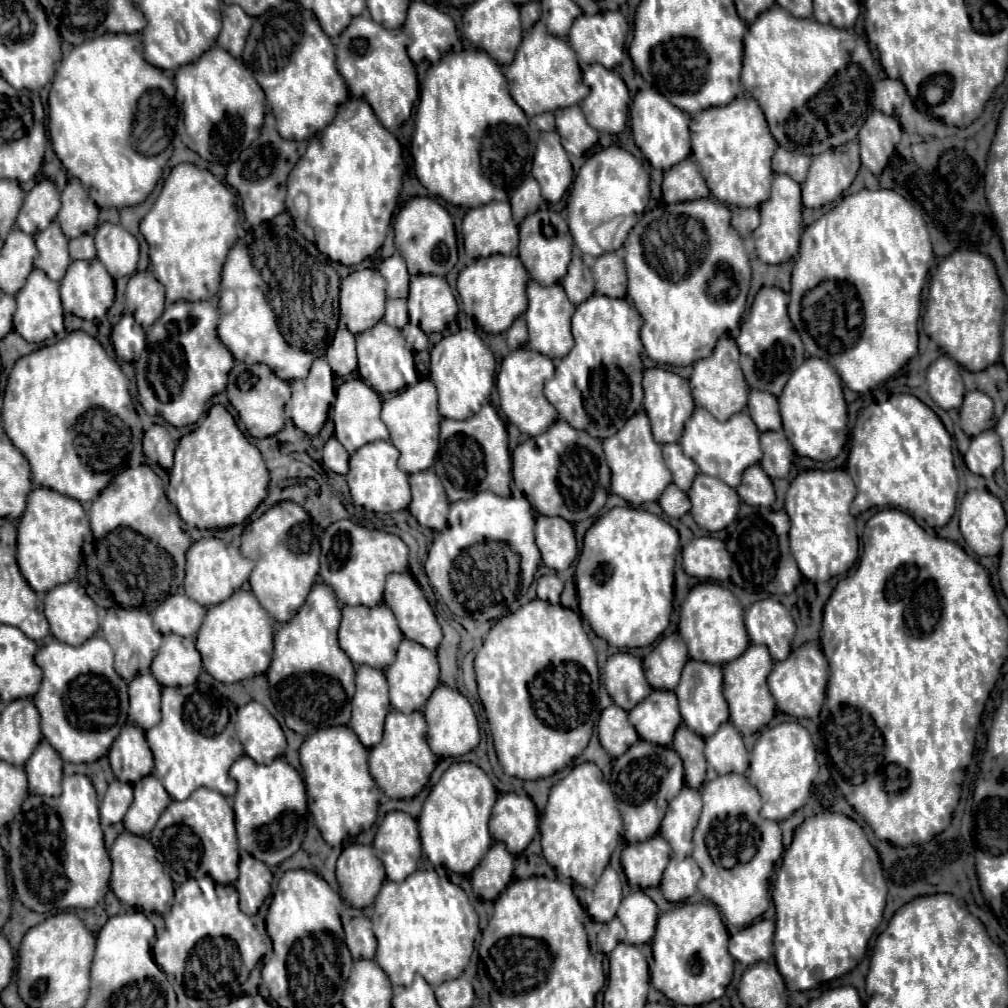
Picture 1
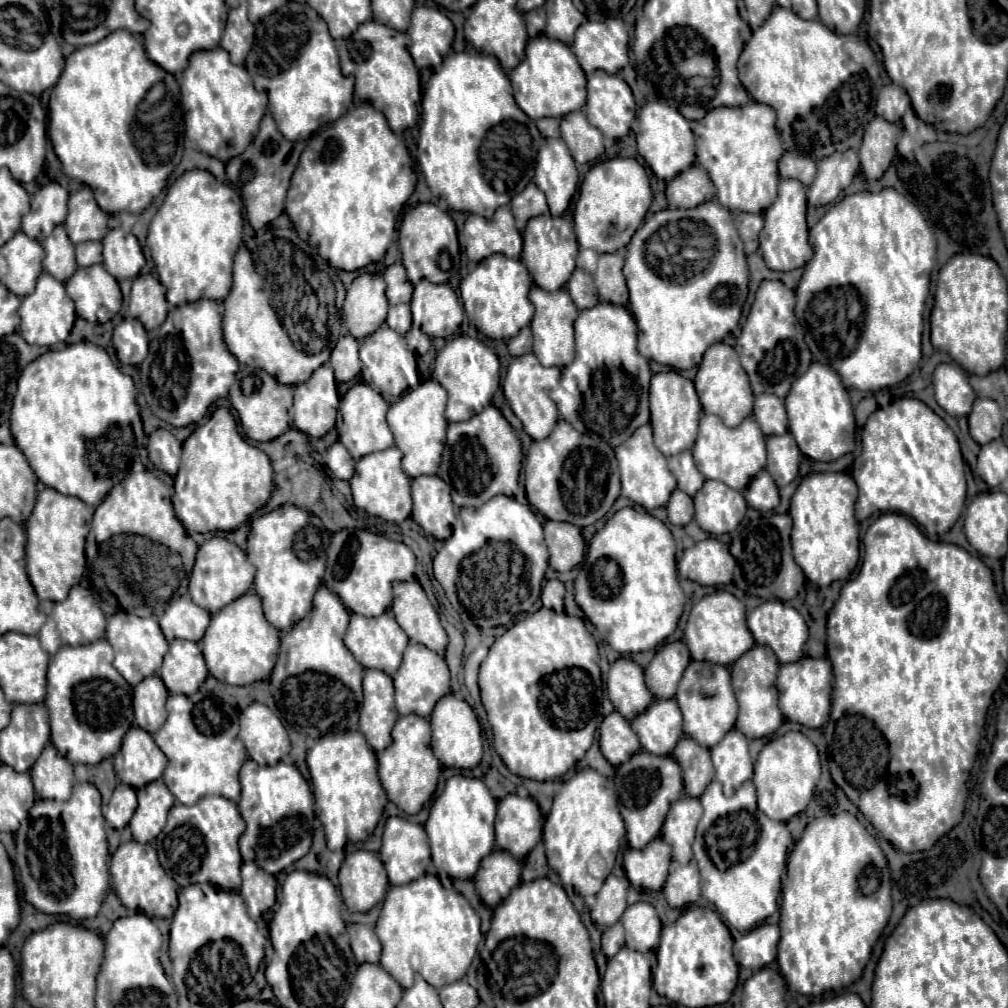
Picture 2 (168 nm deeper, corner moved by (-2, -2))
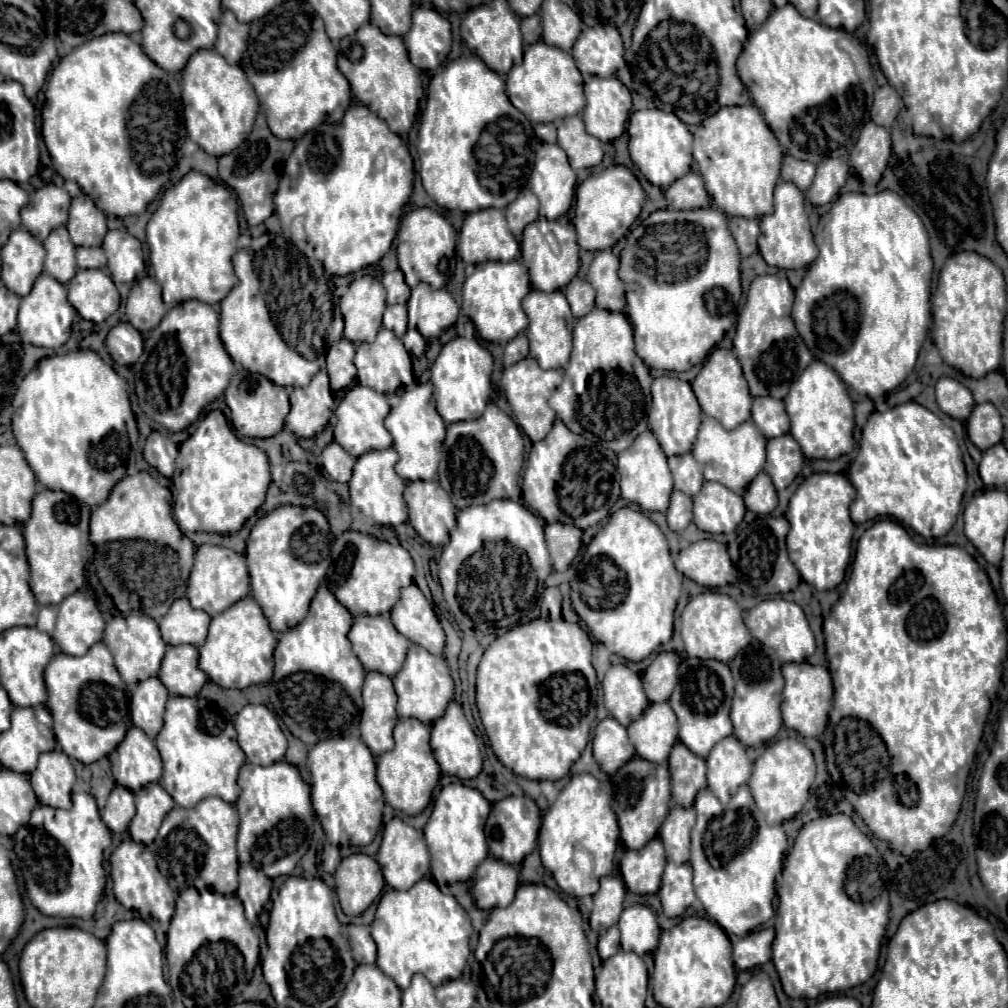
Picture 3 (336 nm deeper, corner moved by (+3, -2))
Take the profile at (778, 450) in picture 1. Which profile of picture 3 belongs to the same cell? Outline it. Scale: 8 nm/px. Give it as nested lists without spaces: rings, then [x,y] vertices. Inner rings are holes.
[[[786,433],[782,437],[774,437],[774,441],[768,441],[764,471],[770,475],[778,491],[794,481],[802,469],[802,463],[804,455],[792,435]]]

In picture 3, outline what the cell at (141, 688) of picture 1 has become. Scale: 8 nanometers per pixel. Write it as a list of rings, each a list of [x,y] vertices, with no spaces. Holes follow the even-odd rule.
[[[150,677],[136,685],[130,703],[130,717],[136,727],[140,727],[150,739],[158,735],[162,729],[162,715],[166,705],[168,693],[158,677]]]

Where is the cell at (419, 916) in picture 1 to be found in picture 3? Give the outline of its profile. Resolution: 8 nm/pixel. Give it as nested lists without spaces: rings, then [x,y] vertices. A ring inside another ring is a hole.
[[[420,879],[406,891],[384,891],[370,929],[378,945],[376,965],[394,979],[401,992],[410,987],[414,973],[422,973],[434,987],[458,979],[470,955],[470,917],[458,901],[442,893],[432,879]]]

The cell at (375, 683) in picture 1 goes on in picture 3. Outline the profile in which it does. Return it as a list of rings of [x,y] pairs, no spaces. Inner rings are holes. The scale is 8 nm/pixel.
[[[374,671],[366,673],[362,697],[364,697],[364,709],[360,719],[362,741],[370,747],[372,755],[386,753],[394,747],[392,729],[398,721],[396,693],[390,677]]]

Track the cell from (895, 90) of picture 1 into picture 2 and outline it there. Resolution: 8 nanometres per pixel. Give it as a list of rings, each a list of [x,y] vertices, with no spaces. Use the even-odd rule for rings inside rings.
[[[887,85],[879,91],[879,97],[877,97],[877,113],[895,123],[901,119],[901,115],[905,113],[905,109],[909,107],[909,97],[907,97],[907,91],[897,87],[897,85]]]

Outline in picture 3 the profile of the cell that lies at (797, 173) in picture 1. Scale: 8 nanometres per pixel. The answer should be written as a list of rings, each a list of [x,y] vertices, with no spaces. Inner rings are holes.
[[[784,155],[782,161],[782,181],[790,181],[798,185],[798,189],[806,191],[814,179],[816,167],[810,161],[798,161],[790,155]]]

